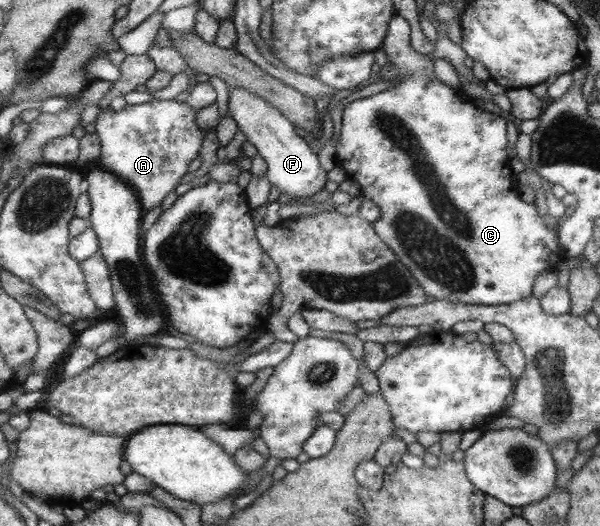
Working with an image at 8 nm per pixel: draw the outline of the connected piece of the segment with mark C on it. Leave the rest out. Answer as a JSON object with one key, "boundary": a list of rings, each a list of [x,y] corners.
{"boundary":[[[394,16],[390,22],[388,33],[385,35],[385,42],[379,49],[376,56],[382,61],[392,62],[392,68],[398,68],[397,83],[385,91],[378,92],[368,97],[353,100],[344,106],[341,115],[341,130],[335,145],[335,165],[342,167],[346,179],[356,181],[359,185],[361,196],[372,201],[379,209],[380,216],[374,220],[373,227],[378,236],[394,252],[394,255],[409,268],[410,275],[414,277],[425,289],[426,295],[435,297],[436,300],[446,300],[452,303],[464,303],[476,306],[502,306],[520,299],[530,297],[532,281],[540,271],[551,271],[556,269],[558,264],[565,258],[564,248],[560,244],[560,231],[558,224],[549,227],[544,222],[542,215],[534,203],[526,204],[518,197],[516,191],[516,177],[512,177],[512,171],[508,167],[506,157],[506,125],[496,114],[478,111],[472,105],[456,105],[452,99],[456,97],[456,91],[450,86],[440,83],[434,74],[431,73],[433,61],[427,55],[418,54],[410,49],[408,45],[408,21],[402,16]]]}

